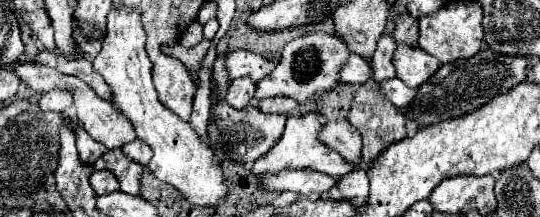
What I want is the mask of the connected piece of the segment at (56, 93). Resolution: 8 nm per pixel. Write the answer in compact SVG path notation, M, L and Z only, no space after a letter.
M51 90L45 92L39 100L39 108L45 112L65 112L73 104L69 90Z

